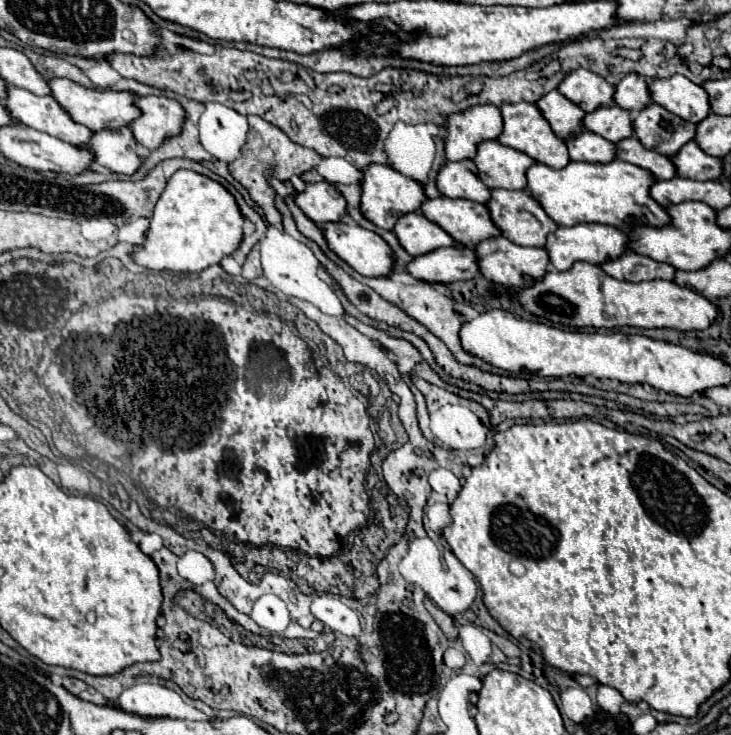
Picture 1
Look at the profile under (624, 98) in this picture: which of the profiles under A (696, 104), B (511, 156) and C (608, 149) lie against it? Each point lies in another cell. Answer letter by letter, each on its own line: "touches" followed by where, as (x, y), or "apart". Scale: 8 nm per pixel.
A: touches (650, 91)
B: apart
C: apart

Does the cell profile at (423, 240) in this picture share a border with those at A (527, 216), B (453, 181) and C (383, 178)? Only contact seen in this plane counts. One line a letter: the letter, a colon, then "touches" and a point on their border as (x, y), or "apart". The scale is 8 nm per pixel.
A: apart
B: apart
C: touches (401, 217)

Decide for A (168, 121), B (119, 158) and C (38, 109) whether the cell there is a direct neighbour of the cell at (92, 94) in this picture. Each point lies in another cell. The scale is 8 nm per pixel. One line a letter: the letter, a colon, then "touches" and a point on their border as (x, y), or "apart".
A: touches (140, 112)
B: touches (111, 129)
C: touches (70, 114)

